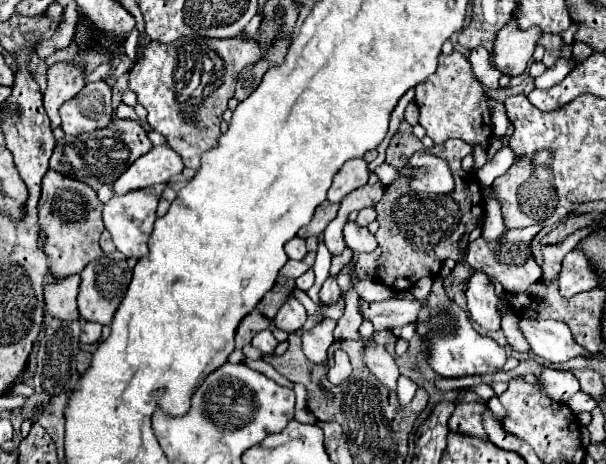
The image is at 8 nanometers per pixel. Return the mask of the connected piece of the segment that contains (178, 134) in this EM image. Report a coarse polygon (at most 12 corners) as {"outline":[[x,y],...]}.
{"outline":[[256,40],[150,42],[130,72],[186,168],[218,144]]}

